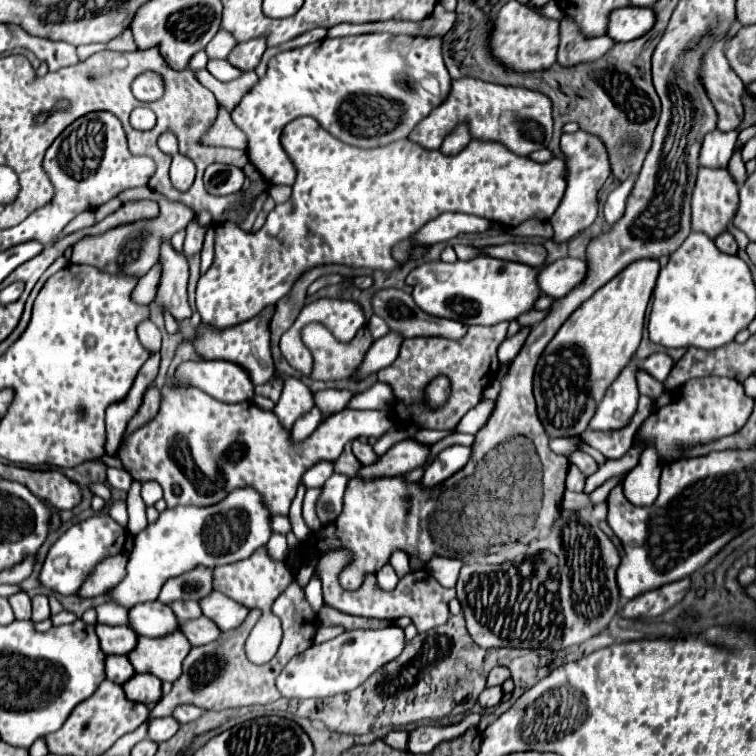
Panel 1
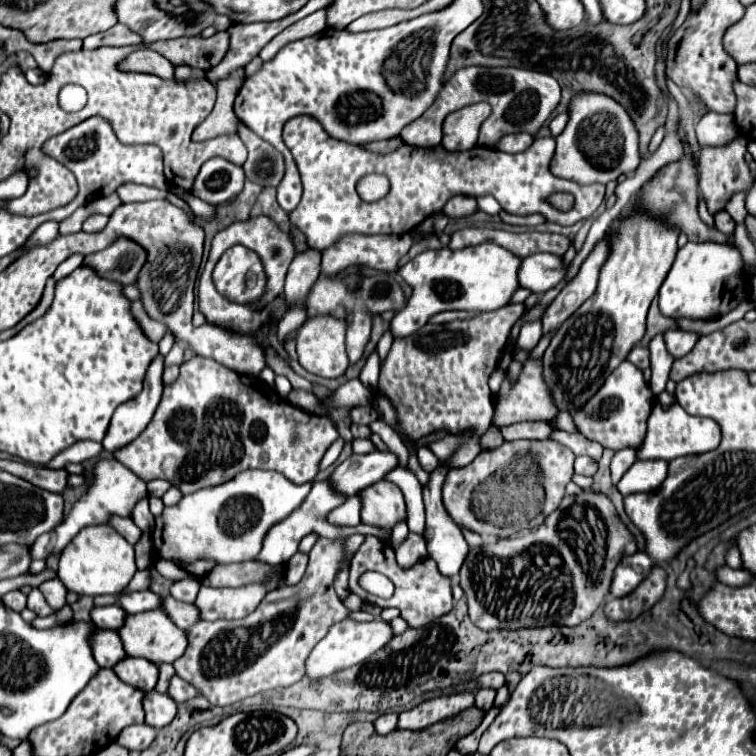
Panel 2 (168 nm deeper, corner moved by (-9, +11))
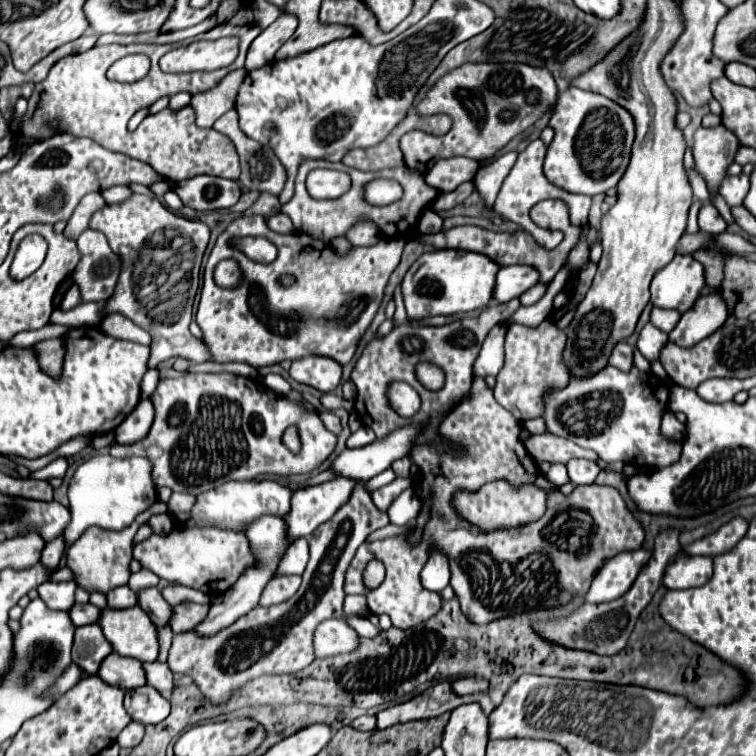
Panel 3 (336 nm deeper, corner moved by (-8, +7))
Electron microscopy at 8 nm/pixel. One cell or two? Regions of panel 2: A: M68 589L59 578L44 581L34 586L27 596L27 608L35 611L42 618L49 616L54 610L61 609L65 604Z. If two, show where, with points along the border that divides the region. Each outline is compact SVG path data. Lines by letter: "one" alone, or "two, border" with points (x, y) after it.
A: two, border (38, 586), (37, 588), (45, 601), (53, 610)

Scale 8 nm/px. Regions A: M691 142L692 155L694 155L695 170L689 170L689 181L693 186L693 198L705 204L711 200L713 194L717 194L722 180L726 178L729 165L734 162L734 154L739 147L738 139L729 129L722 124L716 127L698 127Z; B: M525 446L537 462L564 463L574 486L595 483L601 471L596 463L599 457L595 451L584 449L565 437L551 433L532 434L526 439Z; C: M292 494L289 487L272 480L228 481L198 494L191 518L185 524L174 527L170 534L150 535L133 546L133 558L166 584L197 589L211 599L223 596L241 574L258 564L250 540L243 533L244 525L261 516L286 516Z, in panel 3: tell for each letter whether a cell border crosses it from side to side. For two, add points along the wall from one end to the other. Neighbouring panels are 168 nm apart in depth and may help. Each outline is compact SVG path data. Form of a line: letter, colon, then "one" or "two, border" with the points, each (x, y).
A: two, border (695, 170), (704, 180), (706, 188), (712, 194)
B: two, border (595, 462), (588, 458), (574, 457), (564, 463)
C: two, border (180, 526), (211, 525), (242, 532)

